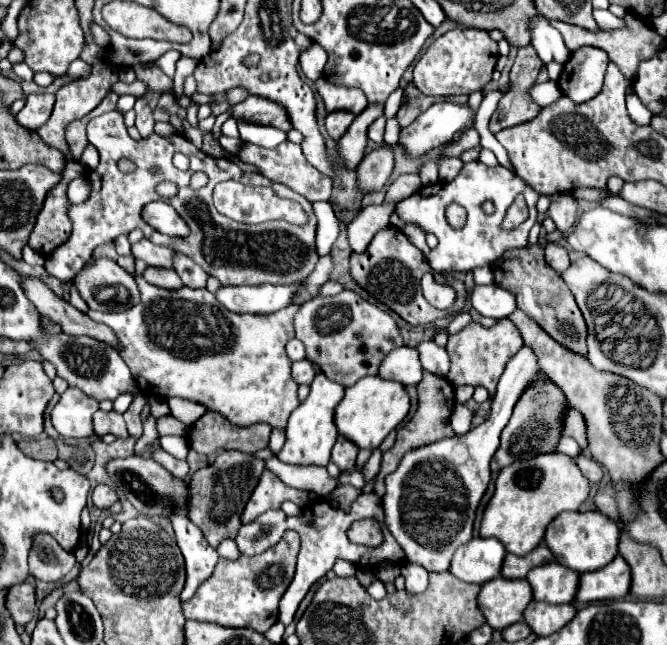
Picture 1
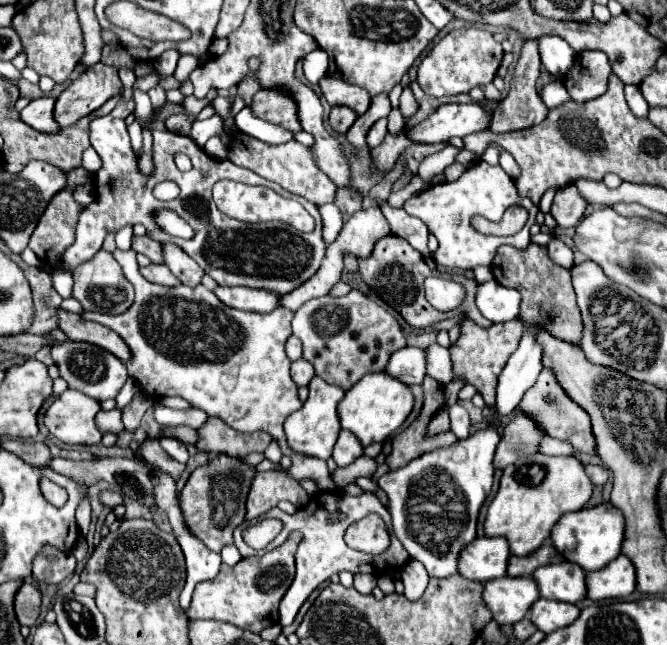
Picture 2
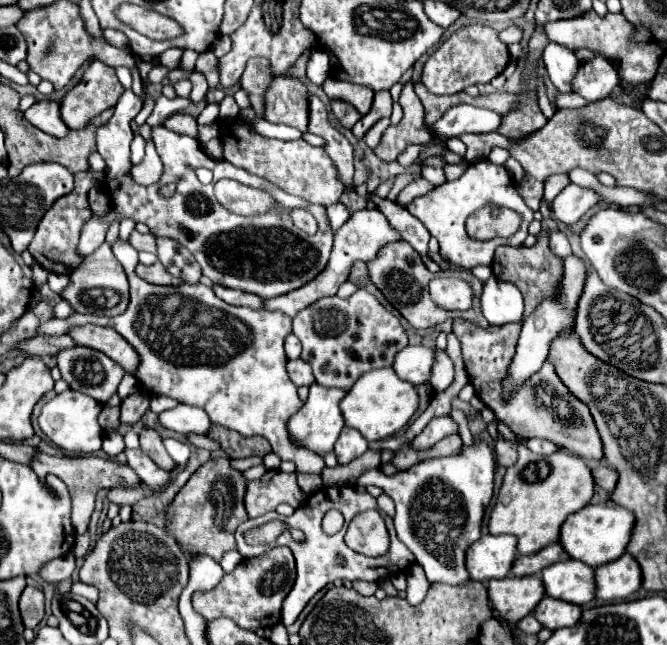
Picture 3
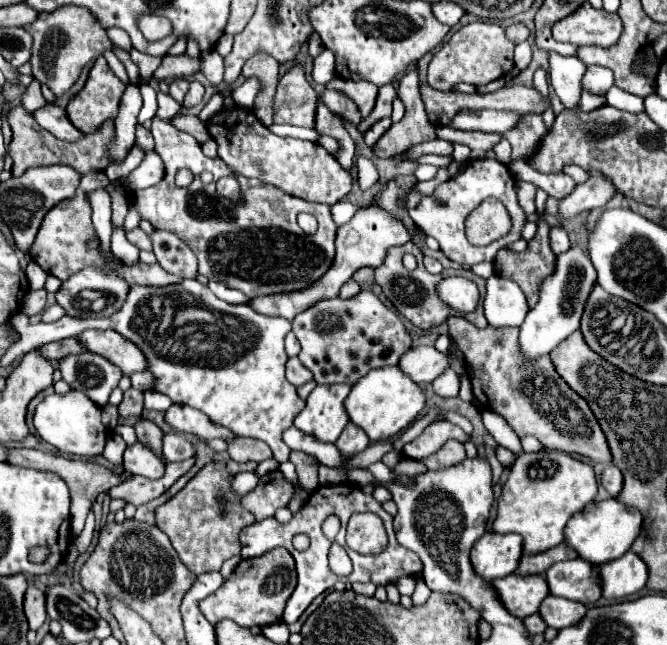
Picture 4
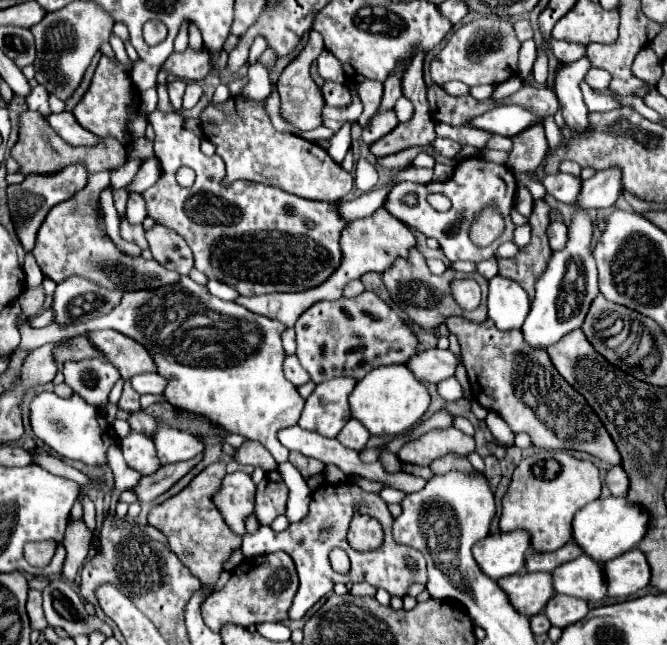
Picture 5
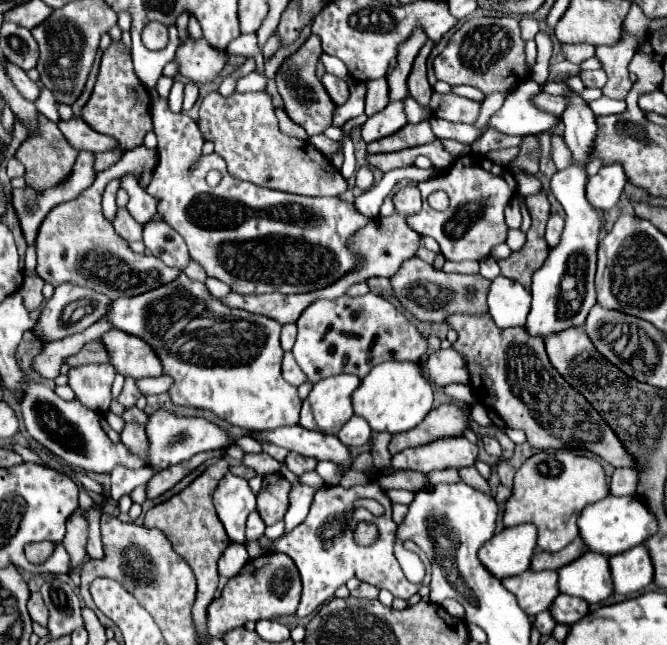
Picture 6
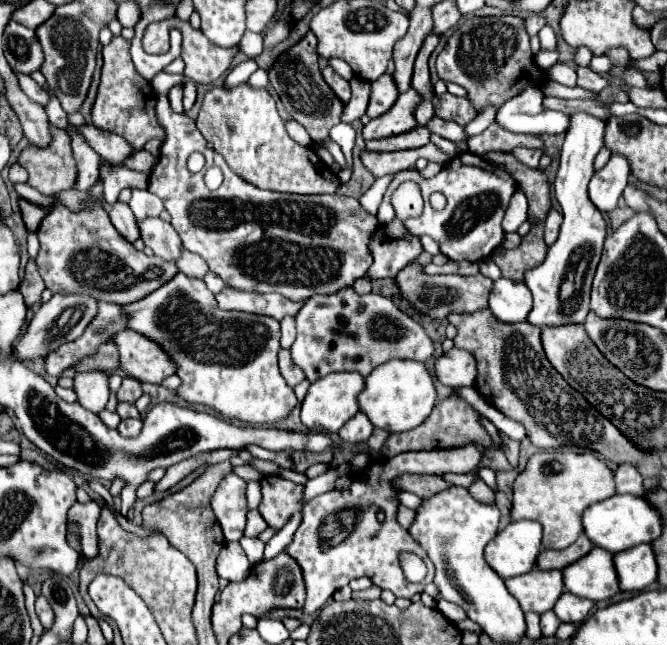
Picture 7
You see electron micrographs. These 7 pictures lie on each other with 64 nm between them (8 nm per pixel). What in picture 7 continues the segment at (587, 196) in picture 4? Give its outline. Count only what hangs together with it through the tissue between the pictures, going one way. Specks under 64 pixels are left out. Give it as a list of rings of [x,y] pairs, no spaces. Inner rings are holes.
[[[612,154],[608,164],[594,172],[590,180],[590,200],[600,212],[612,212],[618,204],[622,190],[628,184],[630,176],[630,162],[622,154]]]

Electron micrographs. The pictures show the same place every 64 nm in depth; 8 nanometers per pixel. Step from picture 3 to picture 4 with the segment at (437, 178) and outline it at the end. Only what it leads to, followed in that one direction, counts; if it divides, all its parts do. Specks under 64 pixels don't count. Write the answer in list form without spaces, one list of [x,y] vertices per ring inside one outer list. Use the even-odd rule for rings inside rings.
[[[418,166],[418,168],[414,170],[414,178],[416,178],[416,182],[432,180],[432,178],[436,176],[436,172],[438,172],[436,166]]]

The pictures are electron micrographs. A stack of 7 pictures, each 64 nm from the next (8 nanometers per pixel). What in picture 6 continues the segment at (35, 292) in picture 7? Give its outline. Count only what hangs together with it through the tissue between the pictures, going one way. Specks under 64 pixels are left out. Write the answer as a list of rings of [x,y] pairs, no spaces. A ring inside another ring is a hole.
[[[26,274],[24,276],[24,284],[20,286],[20,294],[24,298],[24,306],[32,312],[36,310],[42,302],[44,302],[44,296],[42,296],[42,286],[44,286],[44,280],[36,274]]]

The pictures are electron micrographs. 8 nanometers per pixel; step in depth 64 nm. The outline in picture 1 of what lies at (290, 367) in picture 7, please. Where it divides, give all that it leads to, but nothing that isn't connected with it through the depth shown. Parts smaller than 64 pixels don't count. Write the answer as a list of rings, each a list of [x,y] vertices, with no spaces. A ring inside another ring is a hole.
[[[300,360],[300,362],[292,364],[292,378],[296,384],[310,384],[314,380],[314,376],[316,376],[316,372],[314,372],[312,362]]]

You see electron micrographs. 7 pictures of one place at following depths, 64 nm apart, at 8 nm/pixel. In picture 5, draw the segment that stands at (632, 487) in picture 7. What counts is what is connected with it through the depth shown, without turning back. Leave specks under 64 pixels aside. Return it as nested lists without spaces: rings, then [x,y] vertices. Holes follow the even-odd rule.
[[[622,466],[610,468],[610,472],[608,472],[608,476],[606,476],[606,484],[608,484],[612,496],[626,496],[626,494],[628,494],[628,488],[630,488],[628,474],[624,472]]]

